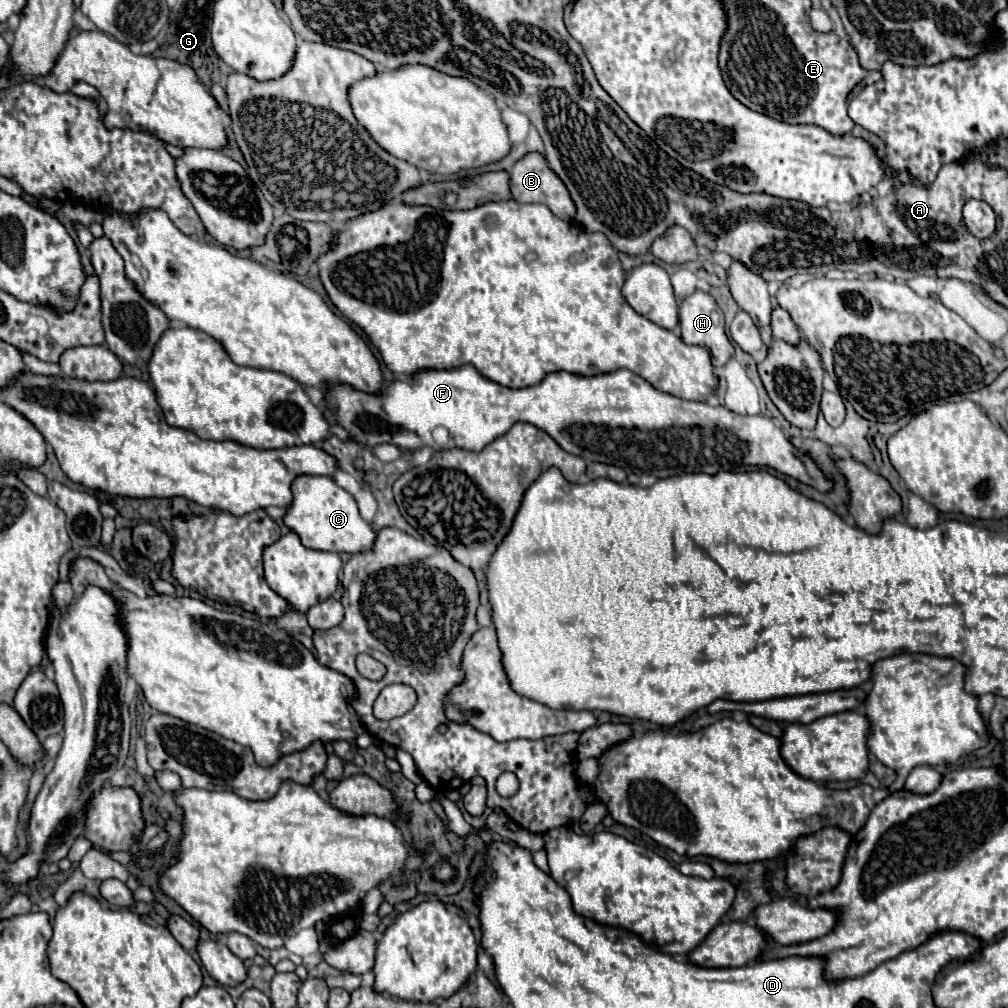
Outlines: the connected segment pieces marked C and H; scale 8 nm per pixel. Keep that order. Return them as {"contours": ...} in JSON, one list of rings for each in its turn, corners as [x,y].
{"contours":[[[[299,476],[293,482],[293,504],[285,516],[285,524],[299,534],[303,546],[325,552],[359,554],[373,548],[377,532],[359,514],[357,502],[329,476]]],[[[695,290],[679,304],[681,340],[711,350],[713,366],[723,366],[733,356],[733,344],[725,334],[725,318],[709,292]]]]}

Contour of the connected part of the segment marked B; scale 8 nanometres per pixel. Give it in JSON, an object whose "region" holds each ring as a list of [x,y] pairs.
{"region":[[[537,152],[527,154],[511,168],[511,196],[517,202],[545,204],[561,220],[575,218],[575,204],[565,184]]]}

